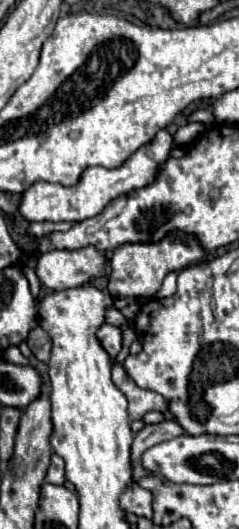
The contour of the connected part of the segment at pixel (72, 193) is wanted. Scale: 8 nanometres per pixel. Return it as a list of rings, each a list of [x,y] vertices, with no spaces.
[[[162,129],[154,135],[154,139],[146,145],[142,145],[138,151],[130,155],[128,161],[124,161],[116,169],[104,169],[104,167],[88,167],[82,175],[82,181],[74,187],[62,187],[52,185],[46,181],[36,181],[28,189],[22,191],[18,213],[26,221],[84,221],[88,217],[98,215],[112,199],[116,199],[122,193],[128,193],[132,189],[140,189],[142,185],[148,185],[154,181],[154,173],[158,173],[158,163],[166,161],[170,155],[170,149],[174,147],[172,135]]]

